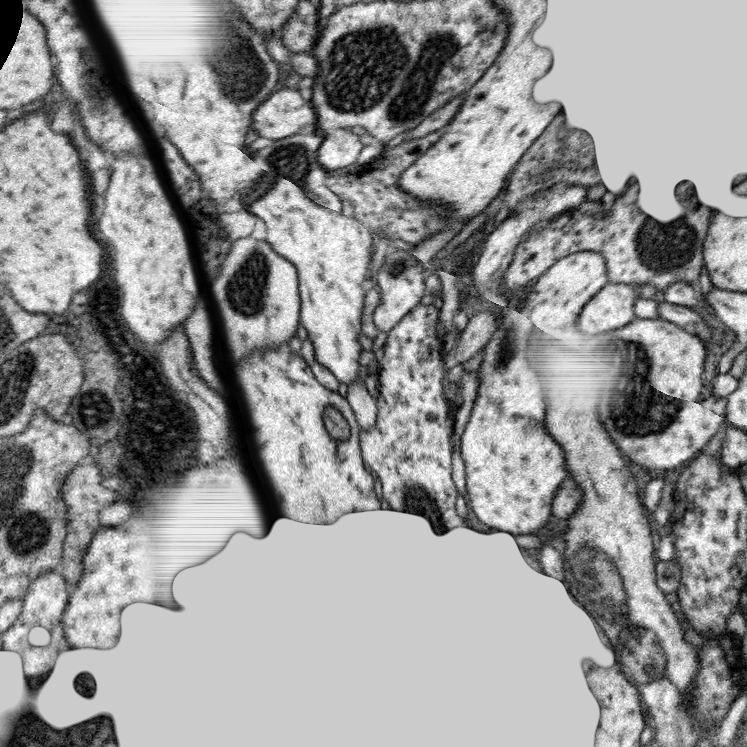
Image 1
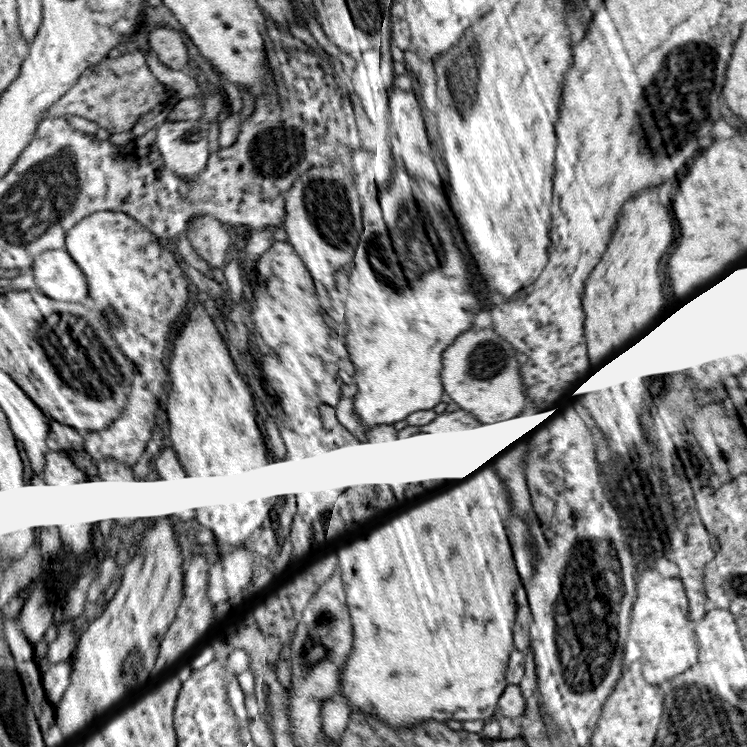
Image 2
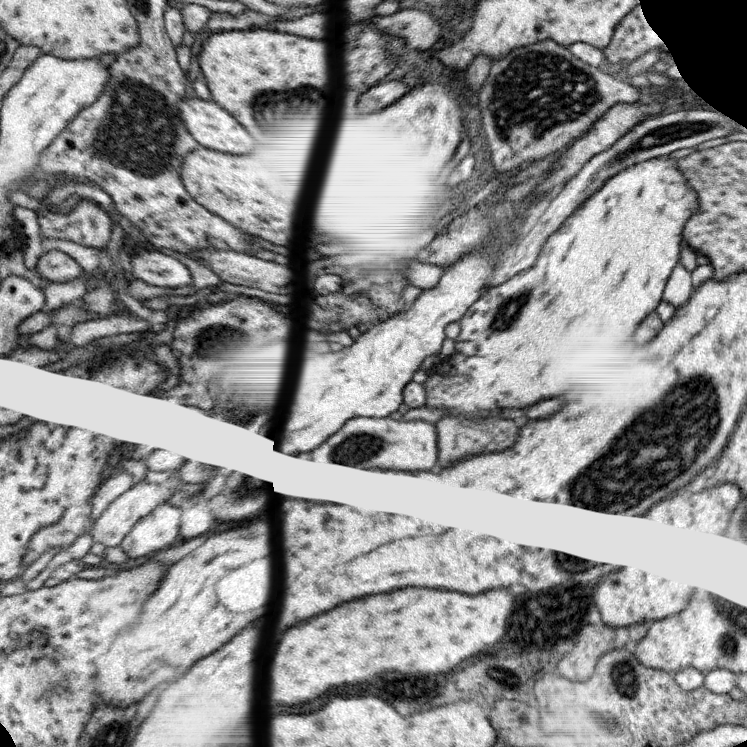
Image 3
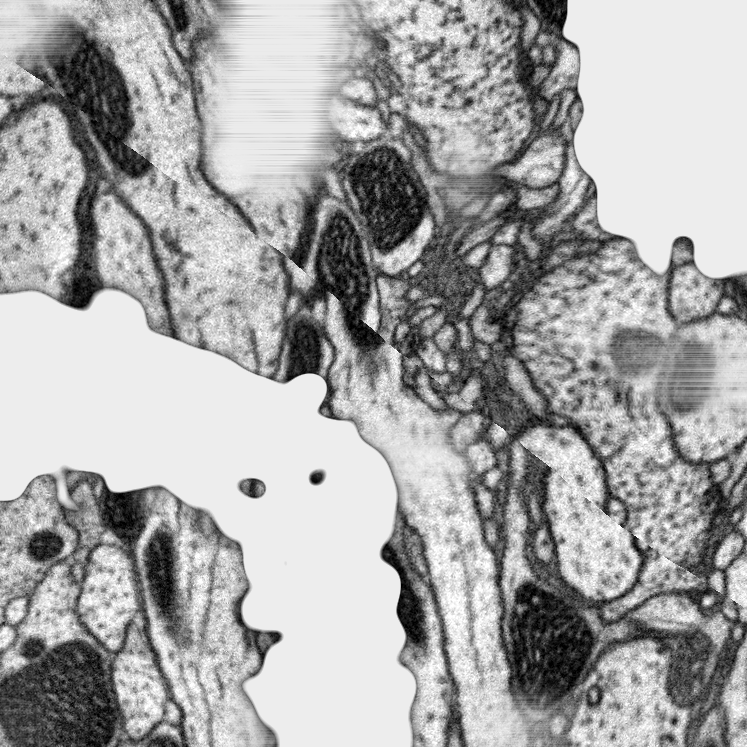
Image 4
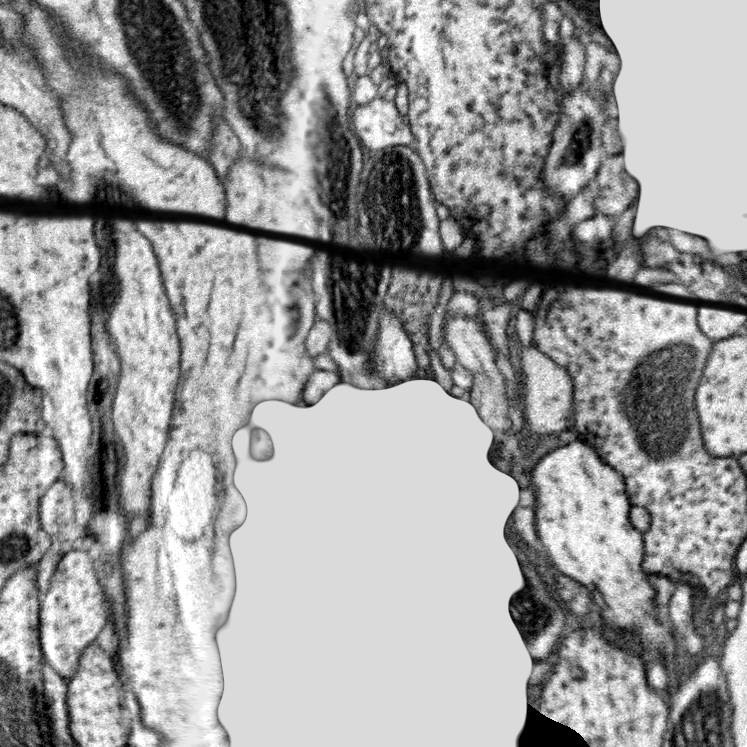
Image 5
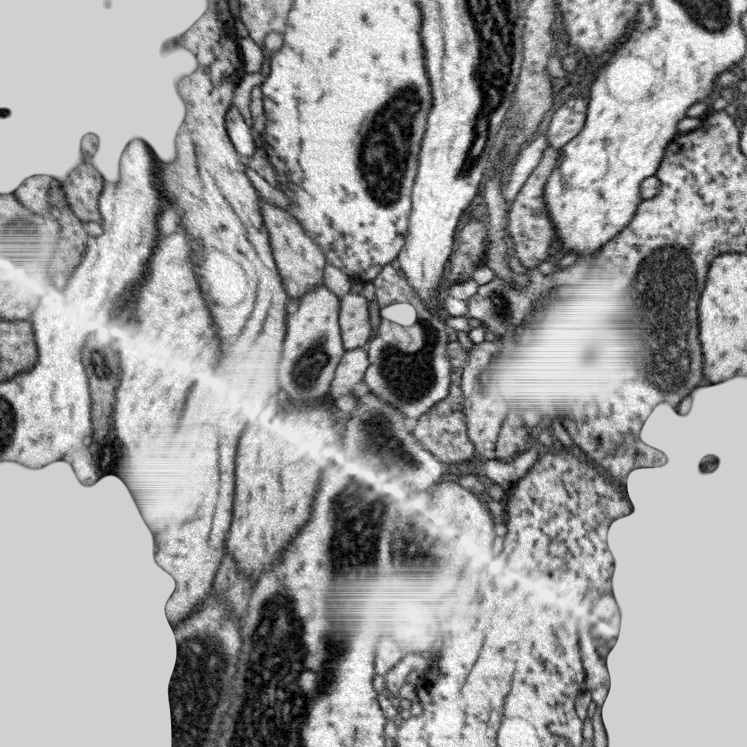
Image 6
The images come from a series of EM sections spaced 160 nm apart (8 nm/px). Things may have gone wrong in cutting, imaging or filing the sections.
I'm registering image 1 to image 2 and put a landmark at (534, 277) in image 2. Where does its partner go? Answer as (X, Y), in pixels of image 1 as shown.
(216, 215)

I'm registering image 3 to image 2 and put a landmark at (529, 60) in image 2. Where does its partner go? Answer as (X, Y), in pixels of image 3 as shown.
(135, 689)

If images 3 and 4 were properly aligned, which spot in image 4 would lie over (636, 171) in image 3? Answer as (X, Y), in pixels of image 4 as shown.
(425, 714)

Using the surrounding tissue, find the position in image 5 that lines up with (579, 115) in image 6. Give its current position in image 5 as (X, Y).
(578, 604)

